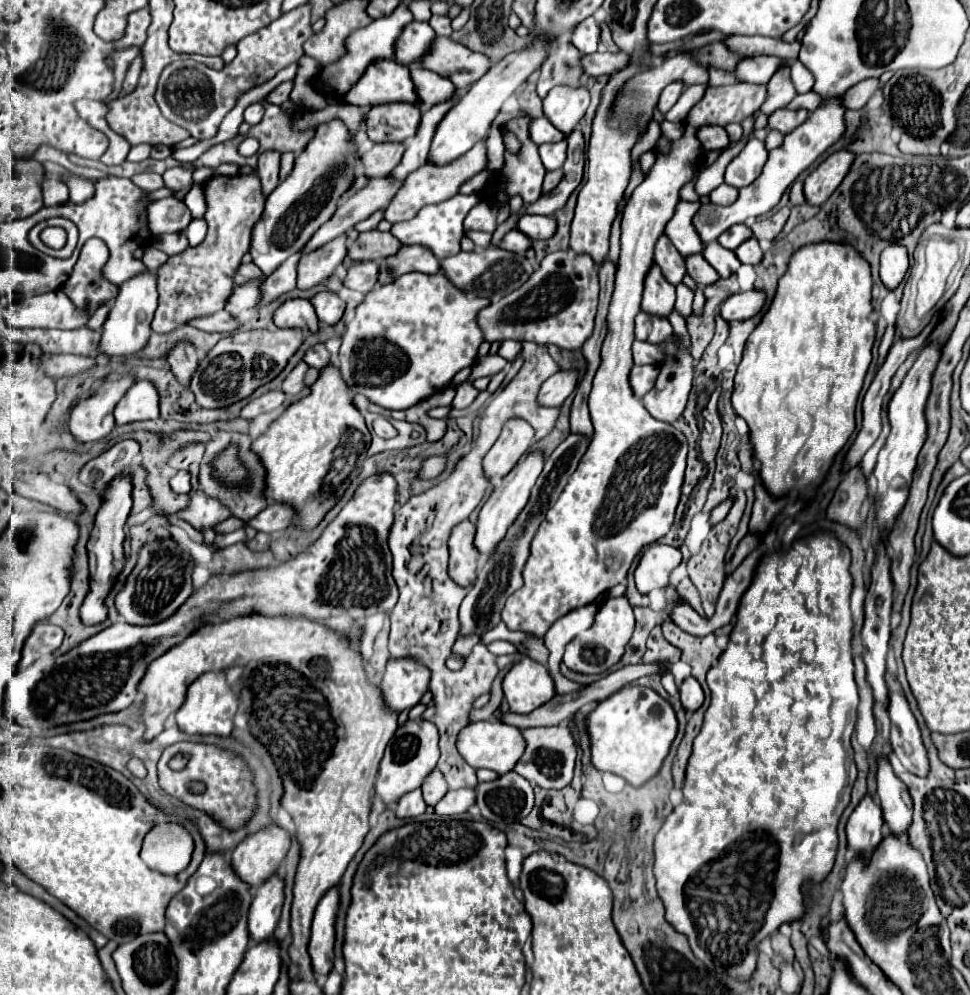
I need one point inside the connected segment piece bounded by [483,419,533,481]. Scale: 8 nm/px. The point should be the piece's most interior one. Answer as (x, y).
(513, 443)

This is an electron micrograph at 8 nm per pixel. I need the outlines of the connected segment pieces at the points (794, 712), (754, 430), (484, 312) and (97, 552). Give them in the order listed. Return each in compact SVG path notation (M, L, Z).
M819 531L815 535L809 535L807 539L799 539L795 541L793 545L785 547L785 549L779 549L777 553L765 553L759 563L757 563L757 569L755 569L755 575L753 575L753 583L749 585L749 589L743 593L741 597L741 603L739 603L739 609L737 609L737 623L729 635L729 645L727 649L721 653L717 665L713 665L709 671L707 671L707 685L711 689L711 703L709 703L709 709L705 713L705 723L699 731L699 735L695 737L693 741L693 753L689 757L689 763L687 763L687 771L685 771L685 783L683 783L683 799L685 803L683 805L677 805L673 809L673 813L665 819L663 827L659 829L657 837L655 837L655 879L657 879L657 893L665 905L665 919L671 921L671 925L689 937L689 943L691 943L691 949L695 951L695 955L705 963L705 967L709 971L719 971L719 973L727 973L727 975L733 975L733 977L739 977L739 979L749 979L749 975L755 971L755 947L761 939L765 939L767 935L771 935L773 931L779 929L781 923L785 921L793 921L793 919L799 919L803 915L803 891L801 891L801 885L811 879L811 881L821 881L827 877L827 873L831 871L833 867L833 861L835 861L835 853L837 853L837 823L839 823L839 817L841 813L845 811L847 803L849 803L849 797L851 797L851 787L853 787L853 781L857 777L857 769L855 769L855 761L853 761L853 749L851 749L851 733L853 733L853 727L855 727L855 709L857 709L857 703L859 703L859 695L857 695L857 685L855 685L855 679L853 679L853 653L851 653L851 629L853 629L853 613L849 609L849 595L851 595L851 589L853 589L853 577L849 573L849 567L851 567L851 553L847 549L845 543L841 543L837 539L835 533L831 531Z
M831 241L803 245L791 255L771 307L745 343L731 399L737 415L749 423L751 445L761 461L763 485L775 497L795 487L811 497L813 491L807 493L805 487L815 489L823 481L833 457L855 431L855 403L875 341L875 323L869 319L873 313L871 289L871 265L853 245Z
M573 251L549 253L539 269L513 293L505 295L497 303L489 303L477 315L483 339L489 343L517 339L533 341L539 345L557 345L561 349L581 349L593 335L597 313L597 267L587 255L575 255Z
M121 475L119 479L115 479L115 483L111 483L109 491L103 493L105 501L97 513L95 519L95 527L91 531L91 539L87 543L87 551L89 551L89 577L91 577L91 589L81 605L79 617L81 623L91 627L91 625L99 625L103 623L103 619L107 619L107 605L105 599L113 589L113 583L117 581L117 577L123 571L123 561L125 561L125 551L123 551L123 543L125 543L125 519L131 511L131 477Z

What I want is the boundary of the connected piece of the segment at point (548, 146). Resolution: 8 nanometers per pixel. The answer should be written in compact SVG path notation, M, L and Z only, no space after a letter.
M565 141L543 143L539 147L539 155L541 155L541 161L543 161L547 171L555 171L555 169L563 167L563 163L565 163L565 149L567 149Z

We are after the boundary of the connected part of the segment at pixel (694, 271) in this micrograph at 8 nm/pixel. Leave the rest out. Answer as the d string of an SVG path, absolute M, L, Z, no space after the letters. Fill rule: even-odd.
M691 255L685 259L687 263L687 273L695 279L699 285L711 285L719 281L719 273L703 259L703 255Z

